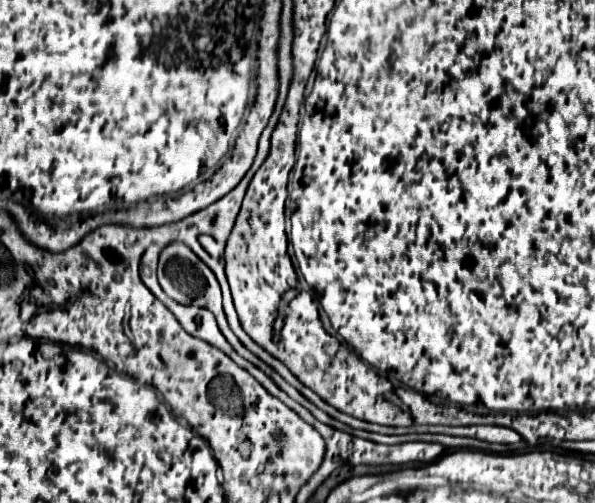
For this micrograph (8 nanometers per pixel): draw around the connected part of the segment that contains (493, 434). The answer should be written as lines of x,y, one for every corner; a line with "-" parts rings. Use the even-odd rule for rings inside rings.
430,426
434,434
450,434
450,436
468,436
496,444
514,444
520,442
520,434
504,428
504,426
462,426
462,428
448,428
448,426

